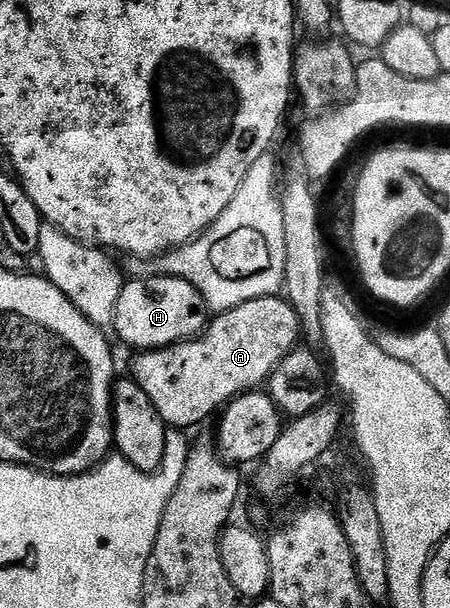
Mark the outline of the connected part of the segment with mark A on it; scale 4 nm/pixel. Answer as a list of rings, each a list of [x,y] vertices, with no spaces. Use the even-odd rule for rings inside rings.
[[[268,295],[267,297],[259,297],[255,301],[247,301],[241,303],[235,309],[230,311],[223,311],[214,314],[210,318],[206,328],[195,339],[188,339],[186,343],[177,343],[173,347],[161,347],[158,351],[142,351],[136,356],[137,360],[133,363],[133,371],[131,371],[131,378],[137,382],[139,389],[143,389],[143,393],[147,393],[147,397],[151,397],[151,405],[155,405],[155,409],[159,409],[159,417],[163,417],[166,428],[169,429],[190,429],[196,423],[201,423],[204,419],[209,419],[218,414],[226,405],[233,402],[239,395],[248,395],[249,392],[264,388],[269,381],[269,375],[274,369],[280,365],[285,357],[294,351],[302,338],[301,322],[297,320],[295,309],[289,303],[288,299],[278,297],[275,295]]]

